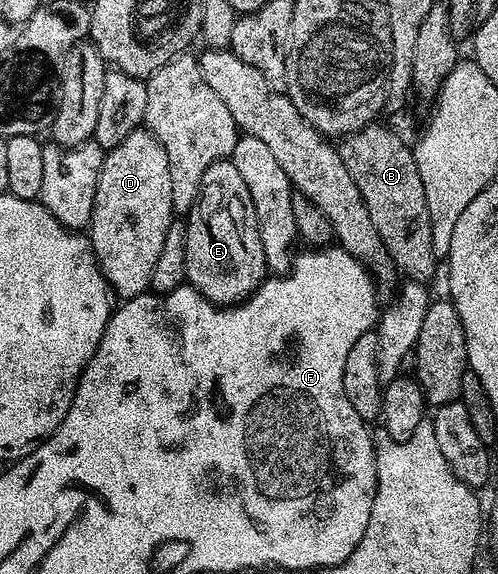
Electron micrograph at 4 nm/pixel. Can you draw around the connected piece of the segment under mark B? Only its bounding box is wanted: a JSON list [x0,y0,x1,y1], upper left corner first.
[337,121,440,284]

